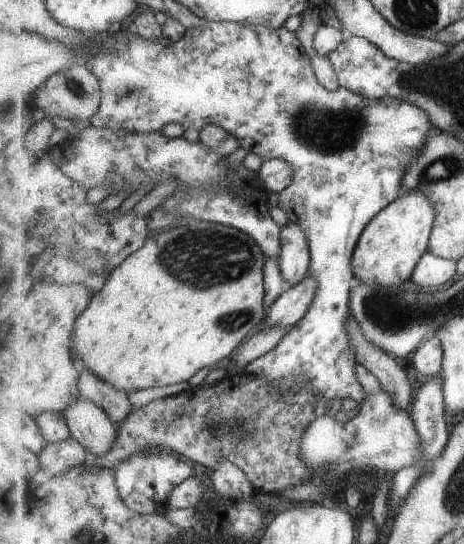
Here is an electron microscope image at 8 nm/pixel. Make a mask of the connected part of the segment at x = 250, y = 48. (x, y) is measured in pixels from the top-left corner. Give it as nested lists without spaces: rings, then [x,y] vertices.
[[[203,19],[203,23],[195,29],[186,30],[183,37],[176,42],[164,42],[162,40],[151,41],[144,39],[138,35],[130,23],[124,24],[115,31],[101,33],[100,36],[91,42],[91,47],[85,50],[85,65],[99,78],[101,82],[101,105],[98,112],[92,116],[89,122],[100,128],[120,129],[134,133],[151,133],[158,132],[164,128],[164,125],[170,122],[182,124],[184,130],[187,128],[195,128],[202,130],[203,126],[210,123],[216,123],[228,129],[228,132],[236,135],[239,143],[249,152],[259,155],[263,161],[270,159],[284,159],[286,162],[295,166],[293,181],[278,196],[271,198],[272,202],[278,206],[289,204],[293,206],[293,212],[298,217],[298,222],[307,230],[309,245],[311,246],[311,275],[315,276],[318,283],[316,298],[306,313],[306,316],[299,320],[293,328],[285,335],[278,346],[275,346],[270,352],[267,352],[259,359],[248,363],[245,372],[264,375],[279,391],[288,391],[293,389],[296,383],[310,383],[313,391],[324,397],[325,399],[354,399],[362,404],[367,399],[367,392],[364,390],[363,384],[359,381],[355,368],[357,367],[357,358],[355,352],[349,343],[347,328],[345,327],[346,319],[352,315],[349,305],[350,288],[355,282],[355,273],[353,272],[352,257],[360,240],[360,235],[368,226],[368,223],[375,218],[379,212],[382,212],[392,202],[398,200],[402,196],[401,186],[403,176],[410,167],[410,163],[421,155],[424,145],[428,137],[434,135],[435,131],[432,121],[425,110],[418,105],[404,102],[400,99],[369,99],[368,97],[356,94],[344,87],[340,87],[337,91],[329,91],[324,88],[318,77],[312,71],[312,64],[308,56],[304,53],[302,42],[298,40],[298,36],[293,32],[289,32],[284,27],[279,29],[269,29],[266,27],[253,27],[242,23],[233,23],[232,21],[208,21]]]

